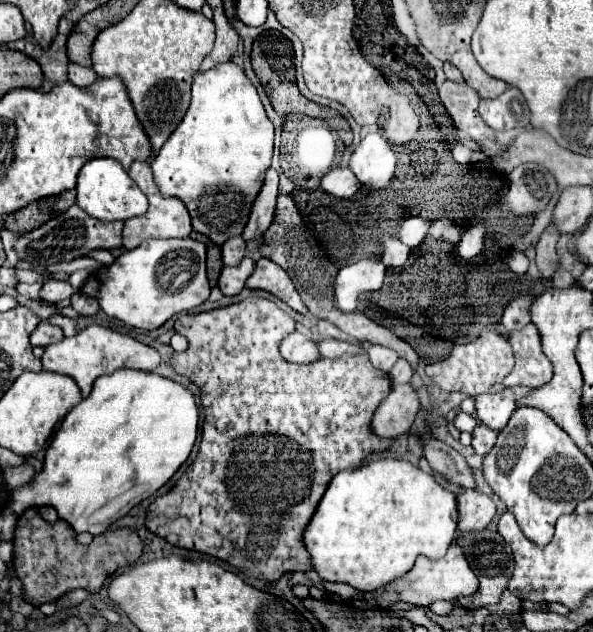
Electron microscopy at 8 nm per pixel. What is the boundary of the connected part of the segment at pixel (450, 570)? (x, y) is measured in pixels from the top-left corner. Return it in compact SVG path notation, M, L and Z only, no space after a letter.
M452 545L448 549L448 553L440 559L440 561L430 561L426 557L418 557L414 567L394 579L392 583L384 585L382 589L378 591L372 591L372 593L364 593L364 597L368 601L374 601L378 607L386 609L390 607L392 603L398 603L398 601L404 601L404 603L412 603L412 605L418 605L418 607L428 607L430 603L438 601L438 599L458 599L462 595L470 595L470 593L476 593L478 589L478 579L474 575L474 571L470 569L470 565L466 563L466 557L462 557L462 551L458 545Z

